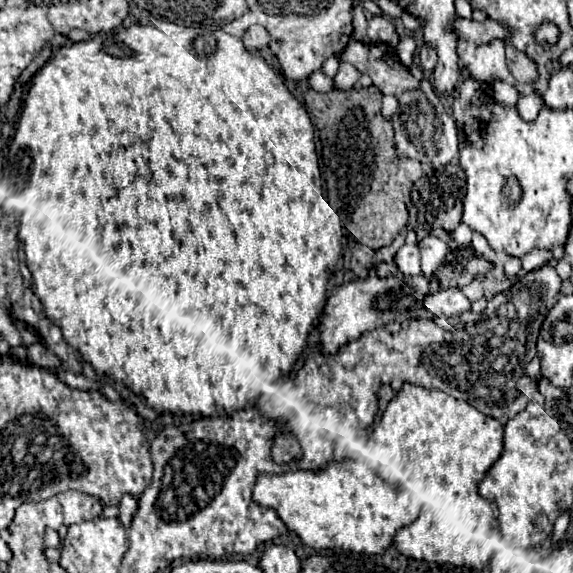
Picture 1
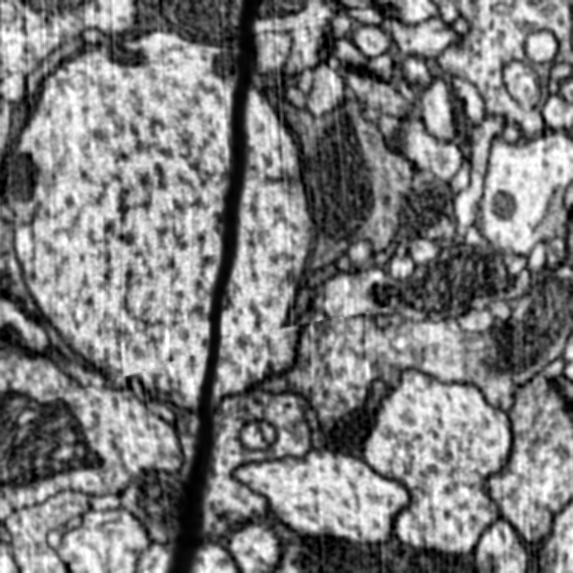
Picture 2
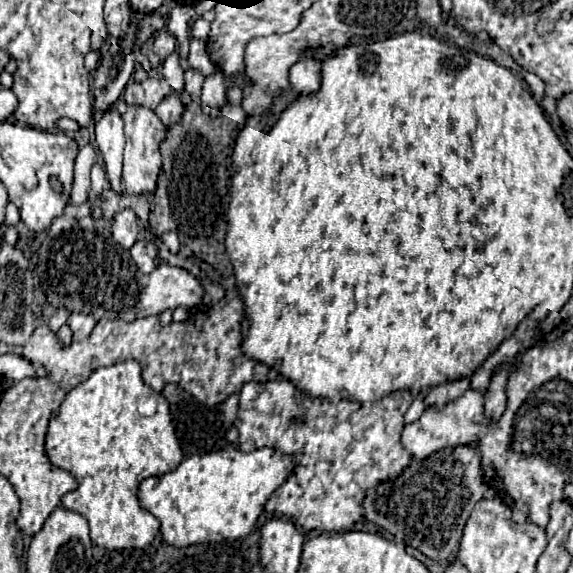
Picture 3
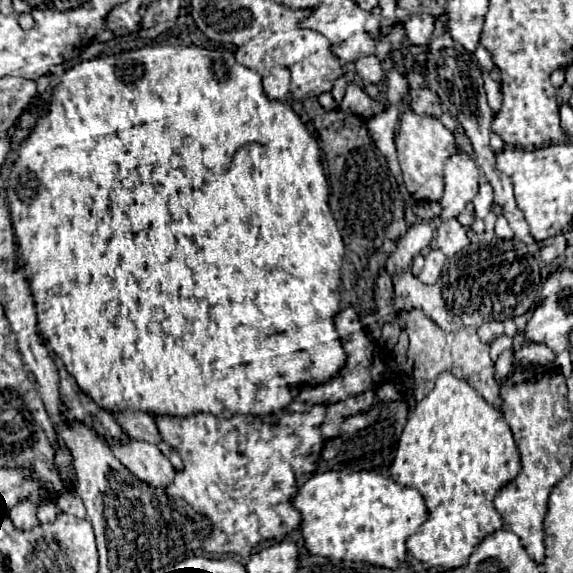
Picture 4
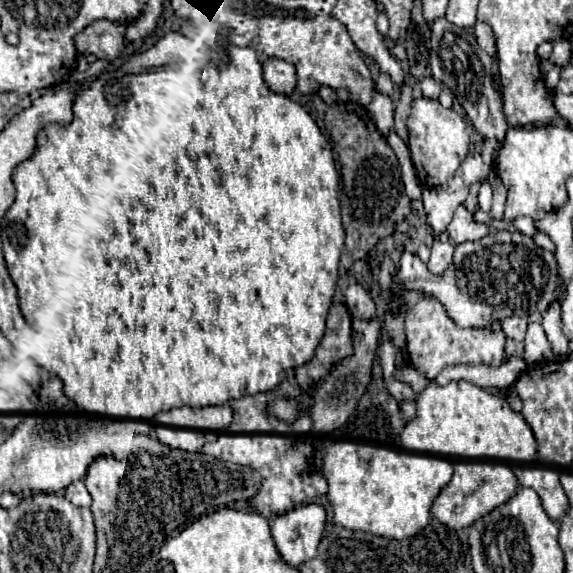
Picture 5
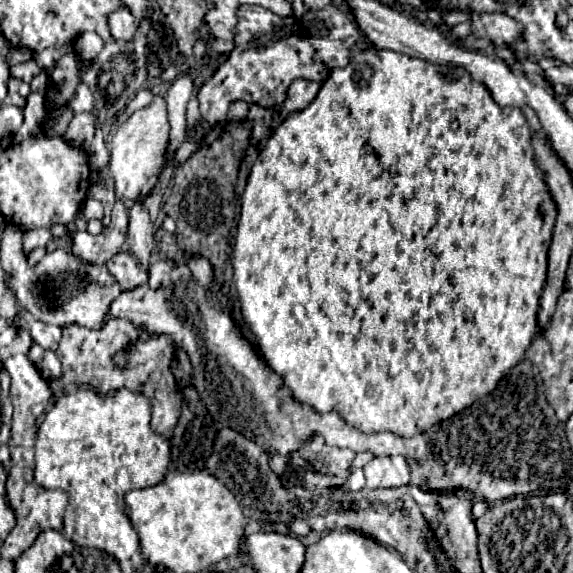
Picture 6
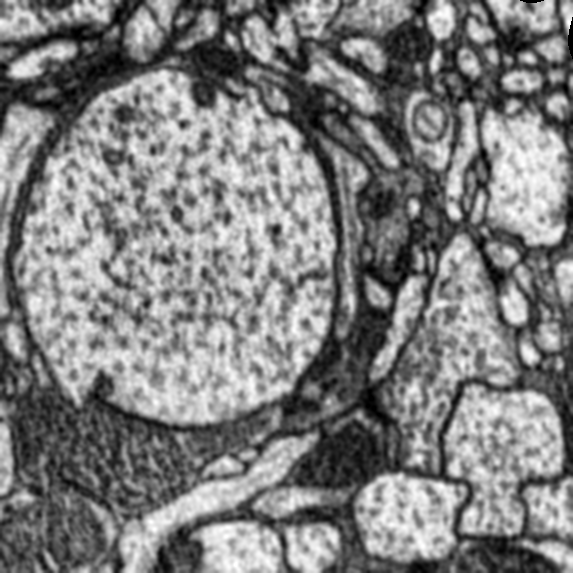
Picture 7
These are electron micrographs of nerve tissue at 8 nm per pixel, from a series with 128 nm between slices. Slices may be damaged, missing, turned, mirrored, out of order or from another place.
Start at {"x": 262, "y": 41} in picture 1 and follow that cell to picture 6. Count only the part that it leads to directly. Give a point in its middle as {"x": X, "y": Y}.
{"x": 300, "y": 92}

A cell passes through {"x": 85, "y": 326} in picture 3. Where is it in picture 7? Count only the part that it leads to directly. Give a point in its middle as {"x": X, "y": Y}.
{"x": 547, "y": 335}

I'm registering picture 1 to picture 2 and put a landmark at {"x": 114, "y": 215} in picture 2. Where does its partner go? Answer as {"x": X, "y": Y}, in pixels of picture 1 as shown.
{"x": 106, "y": 214}

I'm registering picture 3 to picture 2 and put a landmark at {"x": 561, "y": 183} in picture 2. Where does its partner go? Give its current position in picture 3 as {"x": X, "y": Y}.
{"x": 0, "y": 165}

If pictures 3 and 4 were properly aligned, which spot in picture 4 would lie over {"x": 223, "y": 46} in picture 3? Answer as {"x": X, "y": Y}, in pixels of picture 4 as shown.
{"x": 345, "y": 34}

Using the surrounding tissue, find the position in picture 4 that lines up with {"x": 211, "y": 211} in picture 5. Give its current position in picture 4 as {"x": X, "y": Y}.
{"x": 201, "y": 221}

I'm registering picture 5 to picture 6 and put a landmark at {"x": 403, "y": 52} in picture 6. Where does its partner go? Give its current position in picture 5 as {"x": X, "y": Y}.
{"x": 164, "y": 75}

